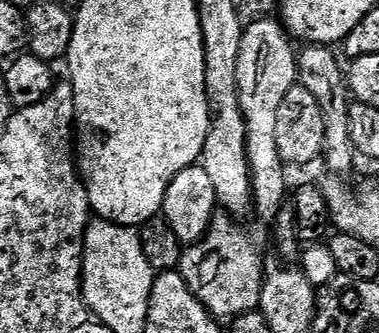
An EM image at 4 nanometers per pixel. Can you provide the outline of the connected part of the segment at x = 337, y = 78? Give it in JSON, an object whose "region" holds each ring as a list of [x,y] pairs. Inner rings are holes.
{"region":[[[306,45],[297,52],[298,78],[300,86],[308,89],[312,97],[316,97],[316,105],[320,105],[320,113],[324,113],[324,160],[331,167],[333,174],[338,177],[349,176],[349,171],[354,167],[356,152],[354,142],[348,129],[348,88],[344,78],[343,64],[338,64],[338,59],[333,55],[331,48],[326,45]]]}

